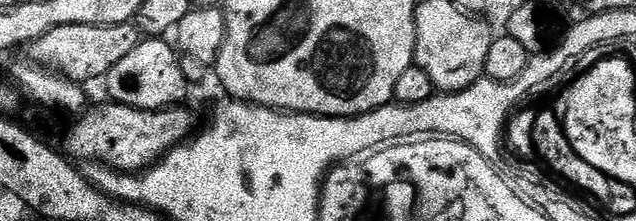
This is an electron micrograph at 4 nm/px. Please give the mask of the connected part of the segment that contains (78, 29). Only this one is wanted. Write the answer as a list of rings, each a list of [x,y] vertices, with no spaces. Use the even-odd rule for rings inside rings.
[[[125,22],[115,26],[89,26],[88,24],[68,24],[52,28],[44,36],[31,42],[28,47],[29,61],[46,67],[71,82],[87,84],[93,78],[101,79],[109,70],[116,68],[140,40],[140,31],[134,22]]]

